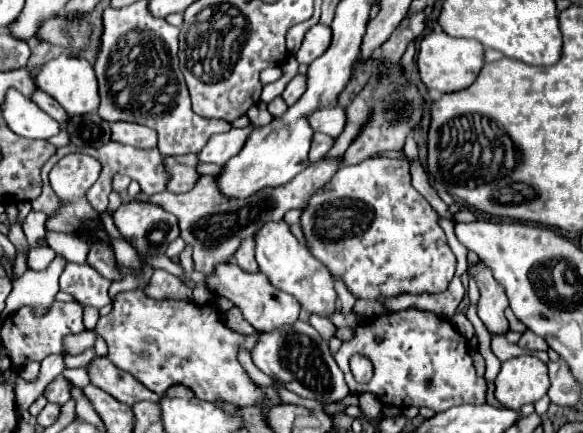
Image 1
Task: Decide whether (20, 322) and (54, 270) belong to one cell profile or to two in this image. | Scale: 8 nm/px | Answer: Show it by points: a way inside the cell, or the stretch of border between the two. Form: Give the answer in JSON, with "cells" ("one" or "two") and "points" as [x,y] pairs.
{"cells":"two","points":[[4,318],[12,316],[12,314],[15,314],[24,306],[32,307],[37,315],[44,315],[45,311],[48,311],[48,308],[55,301]]}

